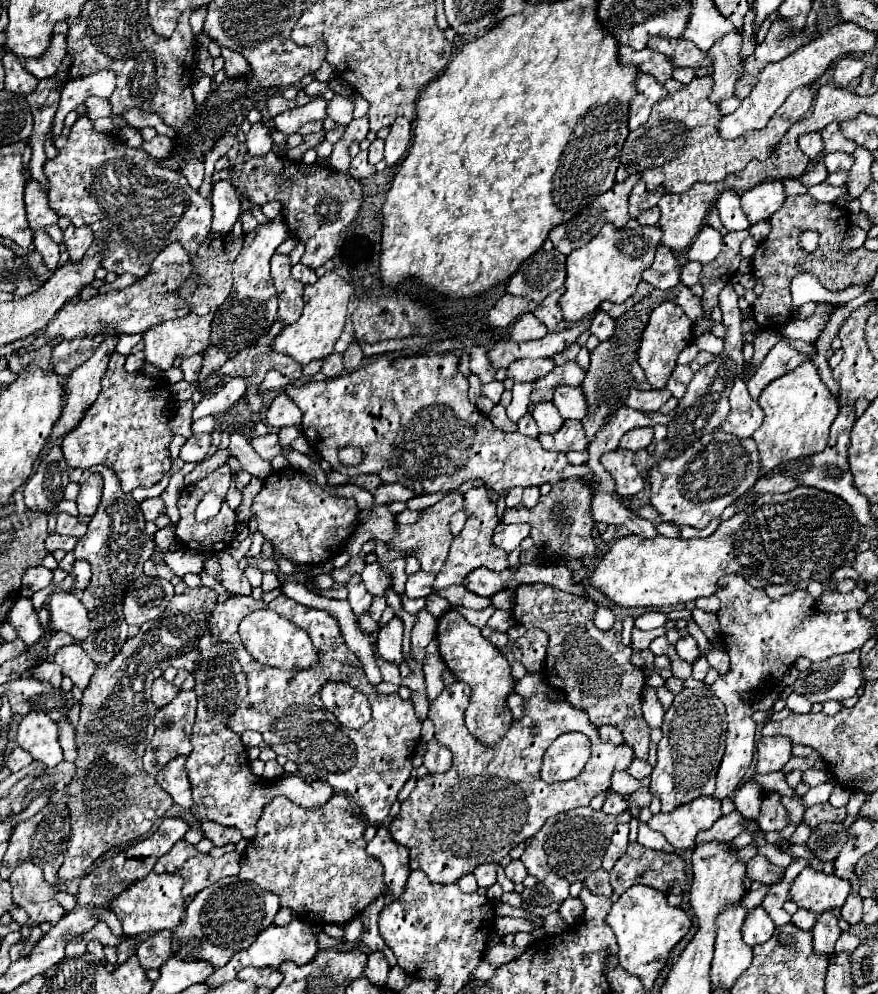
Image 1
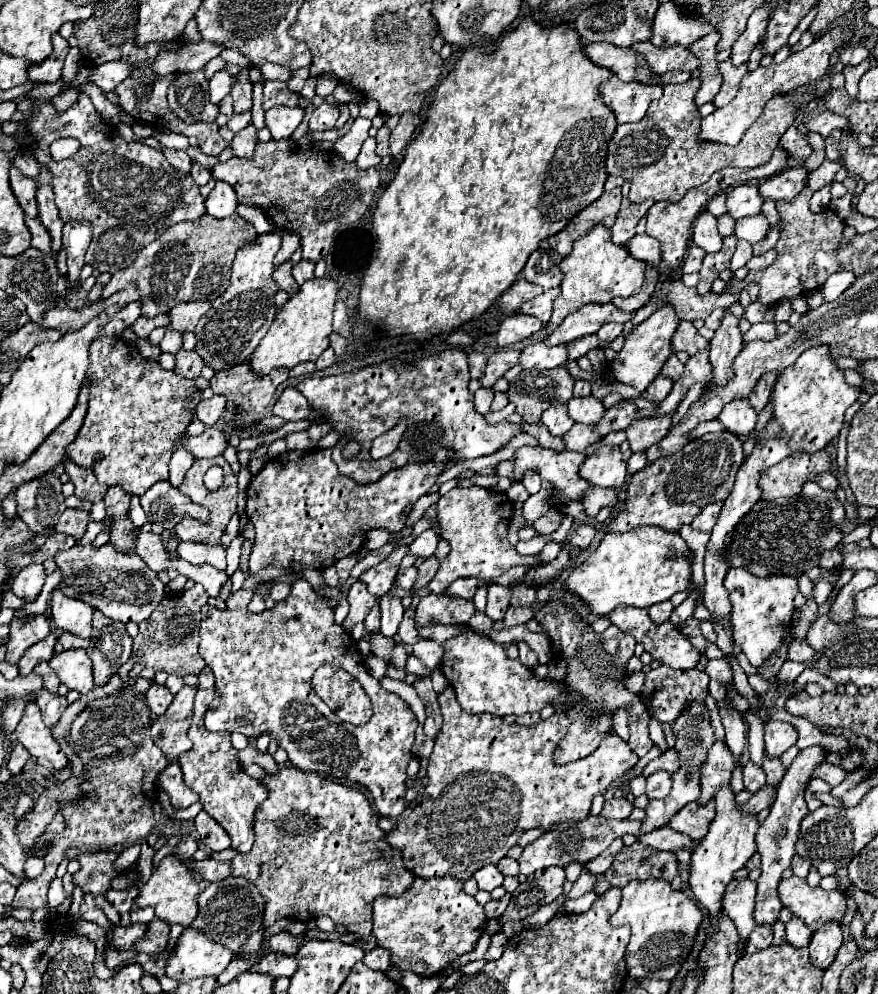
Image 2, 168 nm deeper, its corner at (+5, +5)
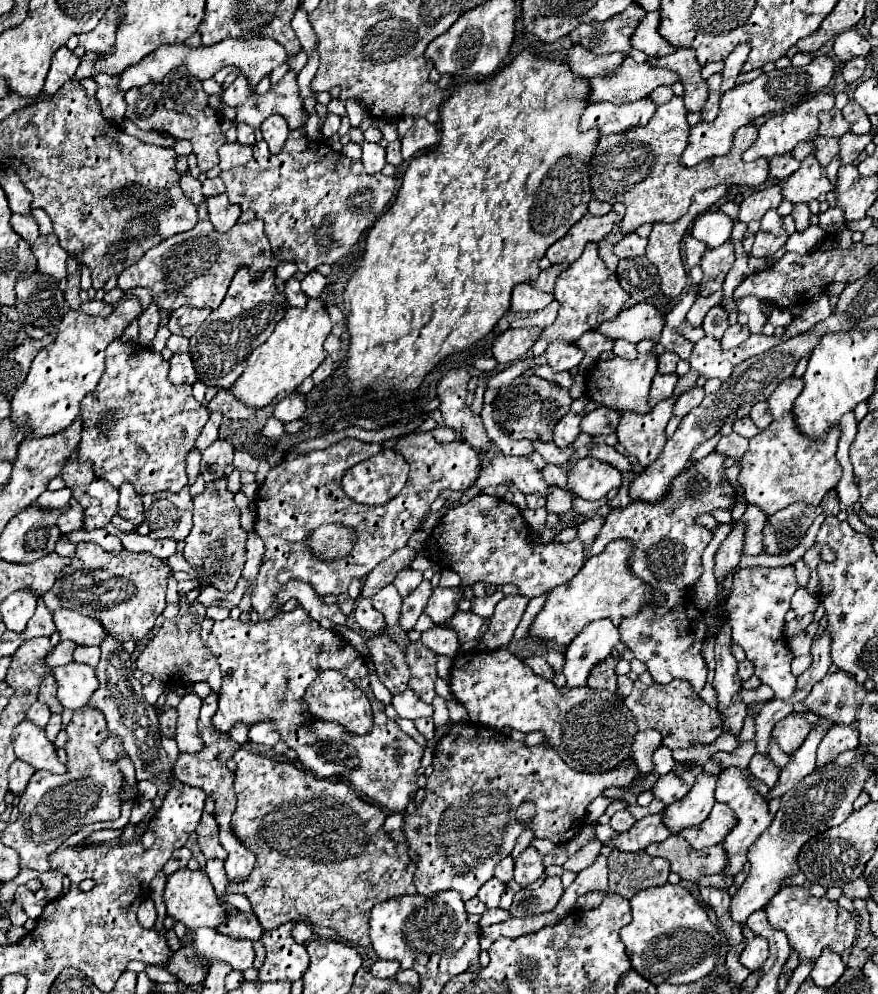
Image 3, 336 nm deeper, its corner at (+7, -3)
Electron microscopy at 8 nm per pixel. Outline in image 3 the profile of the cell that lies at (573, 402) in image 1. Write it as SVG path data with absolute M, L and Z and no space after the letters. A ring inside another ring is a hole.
M600 407L600 409L594 409L594 411L590 411L590 413L586 413L582 417L580 429L584 433L592 435L592 437L596 437L596 435L608 435L608 433L616 431L618 421L620 421L620 415L614 409Z

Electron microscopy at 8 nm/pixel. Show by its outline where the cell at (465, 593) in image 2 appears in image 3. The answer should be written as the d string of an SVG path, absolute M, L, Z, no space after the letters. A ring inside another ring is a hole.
M436 587L432 591L432 597L424 609L424 613L438 625L444 625L450 621L450 617L454 617L454 613L458 611L458 603L462 599L462 589L454 587L454 589L442 589Z

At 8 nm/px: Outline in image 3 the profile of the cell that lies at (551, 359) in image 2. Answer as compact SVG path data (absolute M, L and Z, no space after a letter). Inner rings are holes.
M554 341L548 345L546 349L546 359L548 359L548 367L556 373L562 371L570 371L572 367L576 367L582 361L584 353L582 349L578 349L574 343L564 343L564 341Z

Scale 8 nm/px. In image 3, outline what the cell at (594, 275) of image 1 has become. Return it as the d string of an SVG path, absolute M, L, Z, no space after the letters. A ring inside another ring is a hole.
M588 243L578 261L574 261L568 269L560 273L554 287L554 299L560 303L558 317L550 327L546 327L540 333L540 339L532 347L534 357L540 357L546 351L546 347L554 341L576 341L584 331L590 331L596 323L614 319L622 305L630 299L630 295L622 289L616 271L608 271L604 267L604 261L598 255L598 245Z

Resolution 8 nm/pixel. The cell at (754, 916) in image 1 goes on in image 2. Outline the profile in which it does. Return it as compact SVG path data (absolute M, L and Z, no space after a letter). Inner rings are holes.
M756 927L756 929L750 933L750 937L746 939L744 949L746 949L746 953L756 953L756 951L760 951L760 949L770 947L768 943L772 943L772 929L770 929L770 927Z

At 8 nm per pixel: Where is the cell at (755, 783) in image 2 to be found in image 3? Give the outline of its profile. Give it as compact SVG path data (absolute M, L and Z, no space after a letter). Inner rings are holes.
M758 753L752 757L748 769L750 769L750 773L752 773L758 781L766 783L768 787L774 787L774 783L778 781L778 775L780 775L780 769L778 769L768 757L758 755Z

